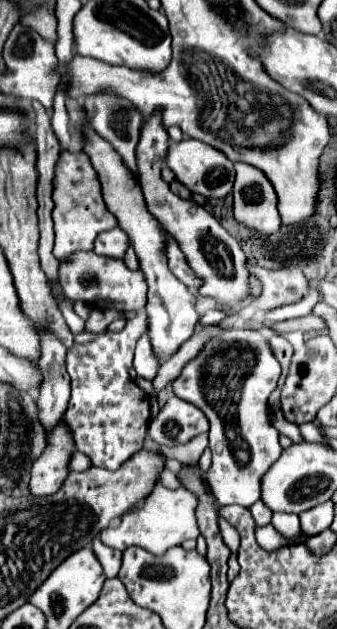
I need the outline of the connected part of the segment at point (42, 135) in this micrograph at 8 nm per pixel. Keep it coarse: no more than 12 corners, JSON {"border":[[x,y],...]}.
{"border":[[41,103],[37,115],[39,257],[47,279],[57,277],[53,257],[53,167],[59,141]]}

